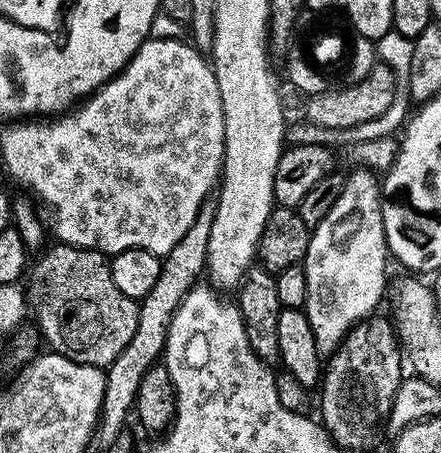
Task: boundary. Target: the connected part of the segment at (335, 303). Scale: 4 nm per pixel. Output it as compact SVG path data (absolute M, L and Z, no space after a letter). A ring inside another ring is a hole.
M373 170L351 172L343 180L341 197L333 201L333 209L313 228L307 256L301 261L307 286L301 309L309 317L309 325L313 325L313 337L317 337L317 349L323 357L331 356L357 323L376 314L375 306L387 291L389 252L383 228L381 183Z

